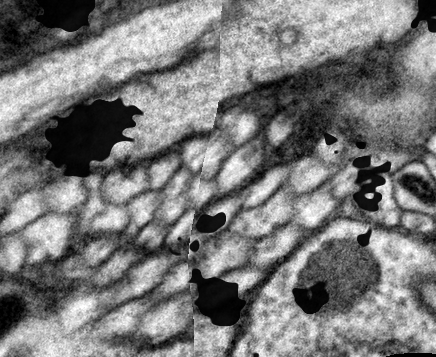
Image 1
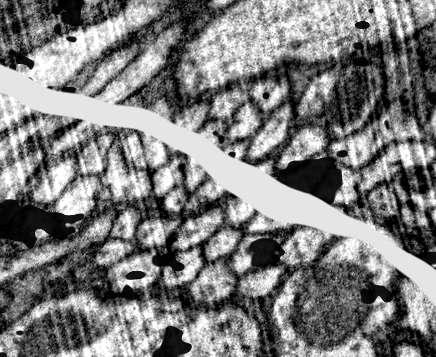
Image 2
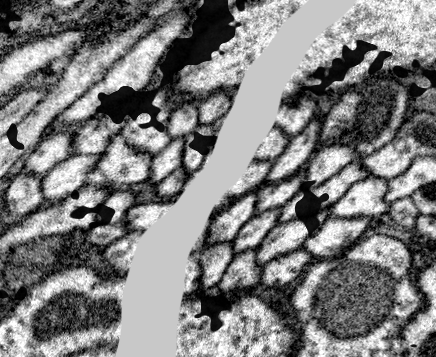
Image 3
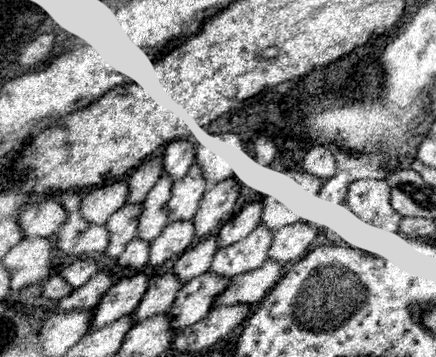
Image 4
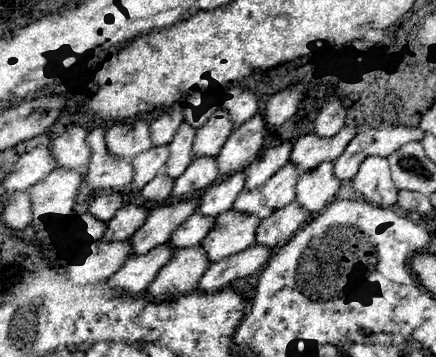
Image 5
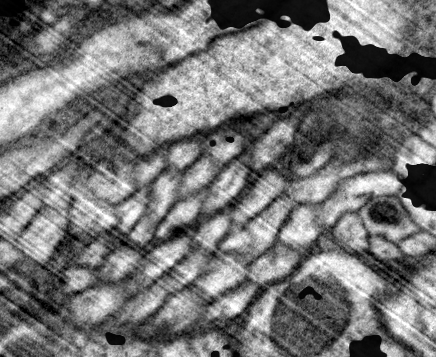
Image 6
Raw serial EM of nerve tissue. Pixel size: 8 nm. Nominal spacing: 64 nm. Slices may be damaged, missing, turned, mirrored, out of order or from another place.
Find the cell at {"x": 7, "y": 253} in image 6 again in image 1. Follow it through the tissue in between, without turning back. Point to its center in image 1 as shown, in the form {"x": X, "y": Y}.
{"x": 10, "y": 253}

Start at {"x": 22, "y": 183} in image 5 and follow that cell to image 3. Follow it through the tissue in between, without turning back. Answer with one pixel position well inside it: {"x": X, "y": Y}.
{"x": 56, "y": 149}

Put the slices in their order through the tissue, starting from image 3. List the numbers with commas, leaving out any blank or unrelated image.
3, 2, 6, 5, 1, 4

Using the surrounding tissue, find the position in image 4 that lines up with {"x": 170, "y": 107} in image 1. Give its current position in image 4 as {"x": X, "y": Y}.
{"x": 153, "y": 112}

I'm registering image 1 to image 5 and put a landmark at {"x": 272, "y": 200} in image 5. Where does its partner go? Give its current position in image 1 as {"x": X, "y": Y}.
{"x": 274, "y": 216}

